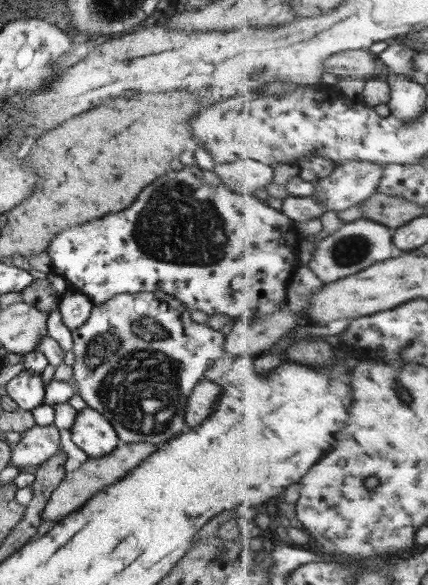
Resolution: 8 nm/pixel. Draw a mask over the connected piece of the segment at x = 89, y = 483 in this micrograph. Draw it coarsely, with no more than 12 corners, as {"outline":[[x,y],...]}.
{"outline":[[119,442],[66,472],[42,520],[52,524],[123,478],[158,446]]}

